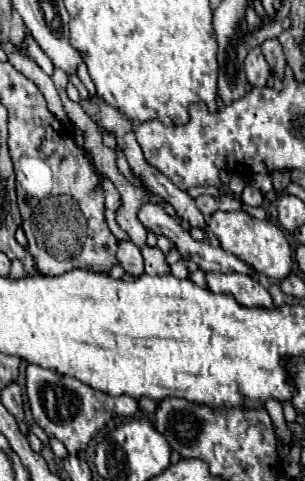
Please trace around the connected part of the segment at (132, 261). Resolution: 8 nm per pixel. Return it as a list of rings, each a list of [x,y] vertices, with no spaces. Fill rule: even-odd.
[[[130,240],[118,244],[118,262],[128,274],[140,276],[144,272],[144,260],[142,260],[140,248],[136,248]]]

